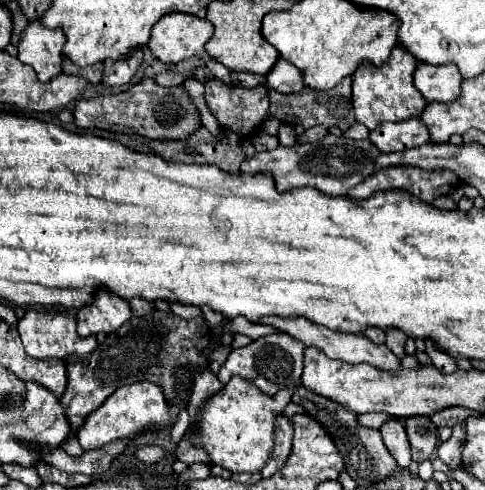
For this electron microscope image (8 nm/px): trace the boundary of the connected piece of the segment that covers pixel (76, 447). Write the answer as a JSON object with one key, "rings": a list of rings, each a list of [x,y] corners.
{"rings":[[[70,433],[70,435],[63,440],[61,448],[63,448],[67,454],[74,457],[80,456],[84,452],[74,433]]]}

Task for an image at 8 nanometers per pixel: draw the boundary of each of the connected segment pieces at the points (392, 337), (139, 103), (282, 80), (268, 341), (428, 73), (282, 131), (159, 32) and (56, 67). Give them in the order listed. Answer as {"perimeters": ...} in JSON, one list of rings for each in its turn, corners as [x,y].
{"perimeters":[[[[391,330],[387,334],[387,348],[397,356],[397,358],[405,358],[405,342],[407,342],[407,336],[401,332],[401,330]]],[[[143,78],[131,90],[119,92],[119,94],[113,94],[113,96],[95,96],[95,98],[89,98],[89,100],[81,98],[75,104],[73,116],[75,116],[75,124],[81,126],[81,128],[109,128],[109,124],[119,124],[119,126],[131,130],[133,134],[141,134],[141,136],[153,138],[153,140],[187,138],[189,134],[193,134],[193,130],[197,130],[197,126],[201,126],[199,110],[193,104],[193,98],[189,96],[187,88],[183,84],[179,84],[179,86],[161,86],[153,78]]],[[[285,58],[277,60],[273,70],[267,74],[265,86],[275,88],[283,94],[299,92],[301,88],[305,88],[305,84],[301,82],[301,70],[297,70],[297,66],[293,66],[291,62],[285,62]]],[[[269,334],[259,340],[253,340],[251,344],[243,346],[243,348],[231,350],[227,362],[221,366],[217,376],[219,376],[221,384],[227,384],[231,380],[231,376],[241,376],[241,378],[253,382],[265,394],[273,396],[283,388],[301,384],[303,350],[305,350],[305,344],[297,342],[295,338],[291,338],[287,334]]],[[[419,62],[413,82],[427,102],[451,102],[461,94],[461,74],[455,64],[431,66]]],[[[281,124],[277,138],[283,146],[293,146],[297,142],[297,134],[295,134],[293,126],[289,126],[289,124]]],[[[173,12],[173,14],[165,14],[151,30],[151,38],[149,38],[149,50],[153,52],[155,58],[159,58],[165,64],[179,64],[183,60],[189,58],[199,58],[204,65],[215,75],[216,78],[225,82],[225,84],[233,84],[231,81],[231,71],[223,64],[212,60],[209,54],[205,54],[205,44],[207,40],[213,36],[213,24],[207,18],[199,18],[199,16],[191,16],[191,14],[181,14],[181,12]]],[[[37,18],[29,22],[27,30],[23,32],[17,48],[17,58],[37,72],[41,82],[51,80],[61,72],[63,50],[65,46],[65,32],[61,28],[45,28],[45,24]]]]}

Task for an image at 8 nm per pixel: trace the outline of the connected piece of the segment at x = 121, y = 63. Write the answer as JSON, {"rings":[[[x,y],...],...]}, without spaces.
{"rings":[[[143,52],[141,54],[133,54],[133,58],[121,58],[117,62],[109,60],[105,62],[105,70],[103,70],[103,84],[105,86],[123,86],[127,84],[135,70],[139,68],[143,60]]]}

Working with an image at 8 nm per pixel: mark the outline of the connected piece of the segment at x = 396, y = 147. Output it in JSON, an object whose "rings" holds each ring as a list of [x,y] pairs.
{"rings":[[[413,116],[405,122],[385,122],[369,134],[371,142],[381,152],[399,152],[429,142],[429,128],[421,122],[421,116]]]}

